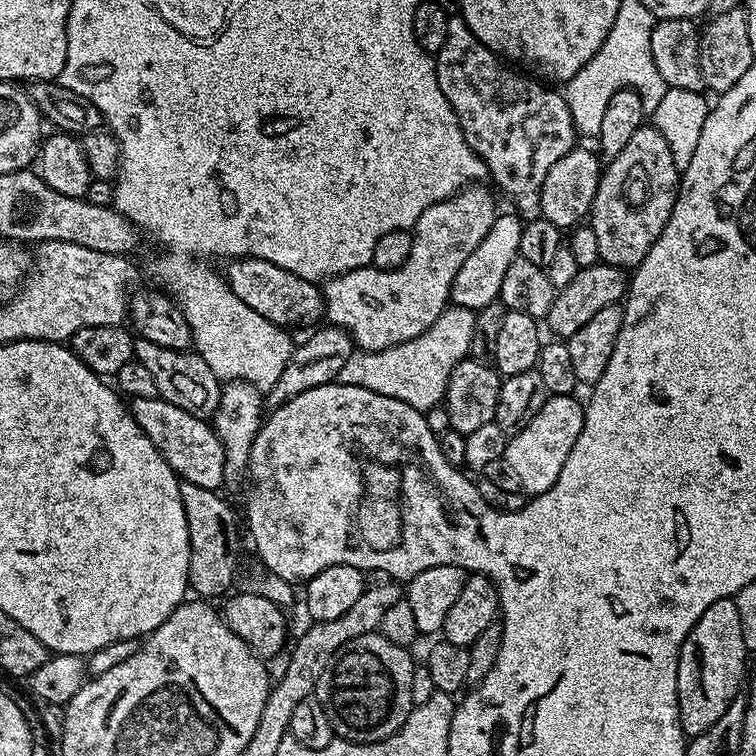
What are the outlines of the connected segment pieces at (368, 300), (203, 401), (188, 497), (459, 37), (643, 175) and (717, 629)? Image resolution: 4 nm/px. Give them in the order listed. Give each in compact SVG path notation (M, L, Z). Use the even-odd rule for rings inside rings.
M469 186L460 189L450 198L430 206L418 218L412 232L410 258L402 262L394 270L378 270L374 267L359 268L341 276L334 276L323 285L324 315L329 325L345 328L352 335L353 345L359 351L382 351L387 347L398 346L399 343L410 342L434 325L440 315L449 307L452 298L452 283L454 274L462 270L462 262L470 254L474 254L478 242L490 234L490 226L494 226L498 215L496 200L487 192L484 186Z
M140 338L134 344L134 359L142 362L146 370L150 370L154 383L158 386L158 396L166 402L174 402L174 406L182 406L186 414L194 414L201 418L215 416L222 382L216 377L214 370L210 370L210 366L202 362L202 358L195 350L186 352L166 350L166 346L158 346L155 342Z
M181 481L179 486L179 493L182 496L182 506L186 513L186 524L188 526L188 537L190 538L190 562L188 563L188 587L197 597L203 598L208 602L216 602L221 598L227 597L229 593L233 591L234 585L232 583L236 580L236 563L240 560L240 532L242 536L242 528L236 525L236 518L234 516L233 510L230 508L229 504L220 496L215 489L210 489L206 487L195 486L193 483L186 483Z
M459 14L449 15L446 42L442 45L442 50L435 53L434 59L438 86L442 86L442 94L446 94L446 102L450 102L458 118L464 140L470 146L470 150L474 150L474 154L482 158L491 179L496 179L497 186L516 203L517 213L528 218L539 217L540 191L542 182L546 182L546 170L550 170L550 166L554 166L558 158L570 154L570 150L578 144L576 123L567 99L561 93L559 96L558 93L543 88L548 86L539 79L529 78L505 63L472 33L468 23Z
M651 126L634 130L622 154L607 161L600 174L598 194L594 194L590 226L598 237L598 254L603 263L635 270L642 258L650 254L654 242L658 242L662 230L666 230L666 222L670 222L680 177L666 138Z
M735 599L719 600L714 602L698 618L694 630L684 639L684 645L678 658L678 710L680 711L680 725L685 737L691 738L710 730L722 714L726 714L728 707L733 700L737 699L740 683L744 680L744 663L750 659L750 653L746 645L742 642L742 625L738 623L738 606Z

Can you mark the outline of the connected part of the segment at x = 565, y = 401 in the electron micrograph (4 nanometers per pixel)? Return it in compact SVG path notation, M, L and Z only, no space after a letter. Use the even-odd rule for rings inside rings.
M575 395L553 396L534 414L530 426L518 435L511 437L504 447L503 460L518 474L518 482L522 482L525 493L529 497L540 496L554 482L558 482L558 474L562 474L562 466L566 466L566 458L570 458L570 450L574 450L574 442L578 442L578 434L582 434L585 405L576 401Z

